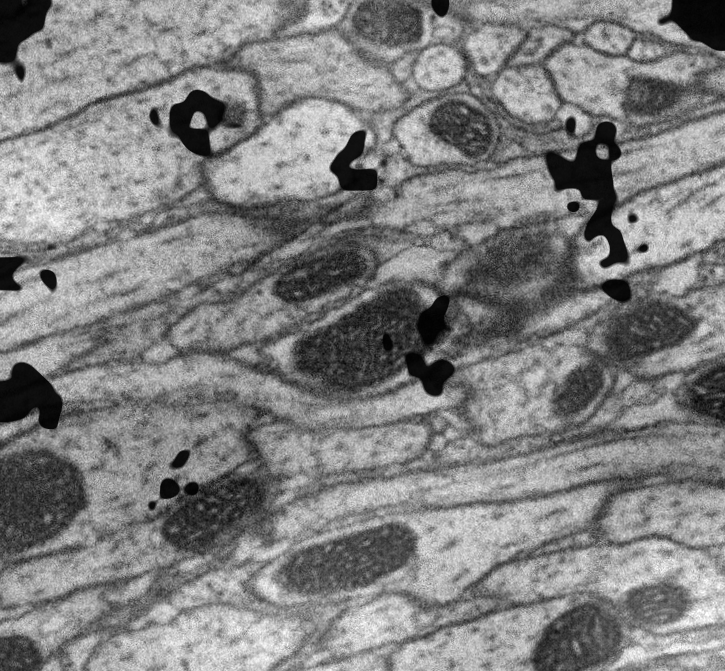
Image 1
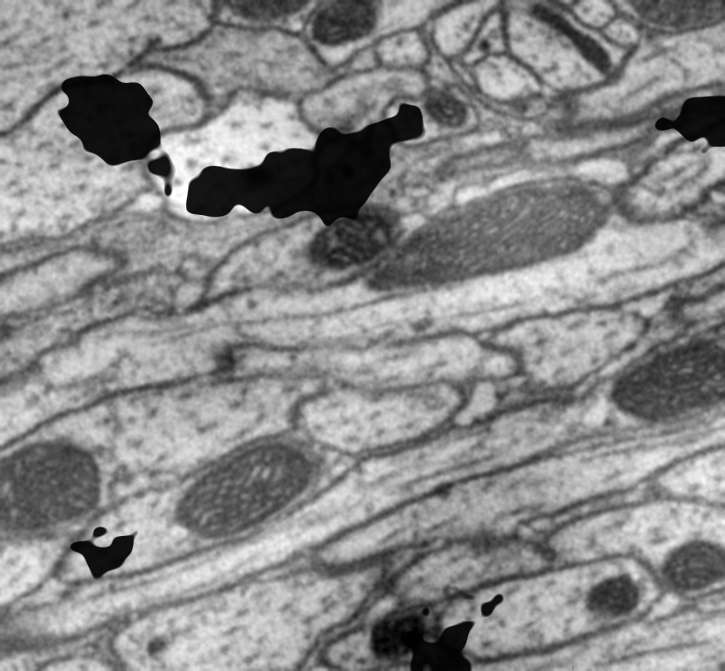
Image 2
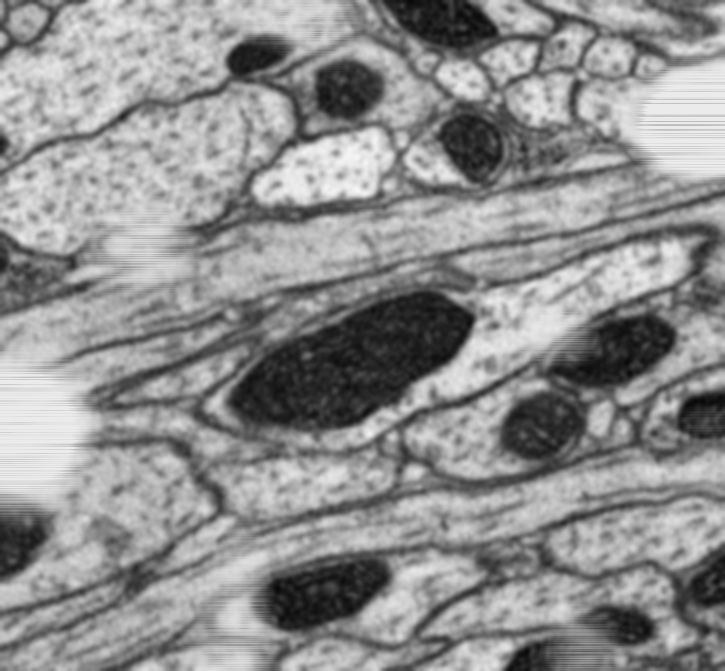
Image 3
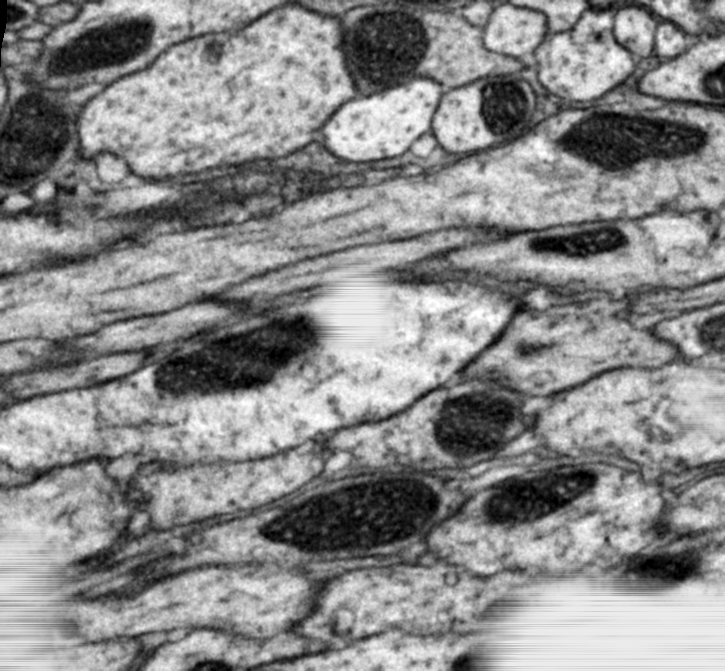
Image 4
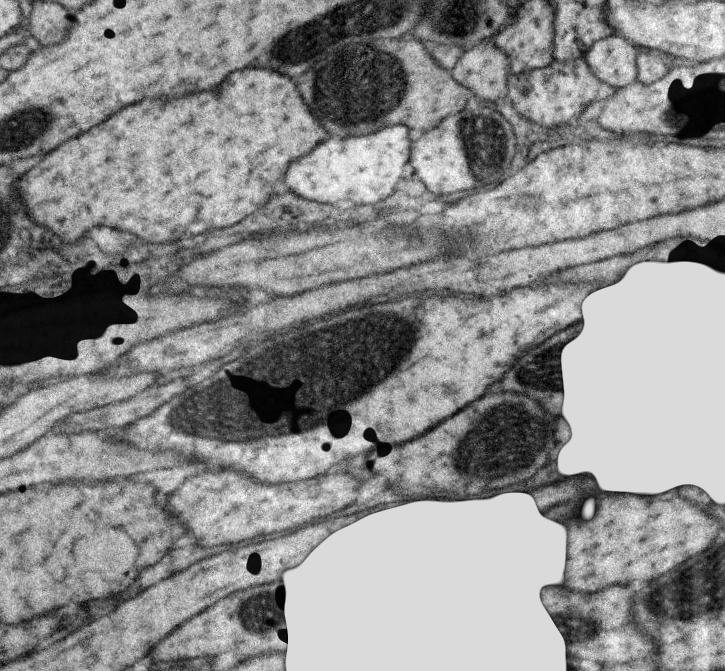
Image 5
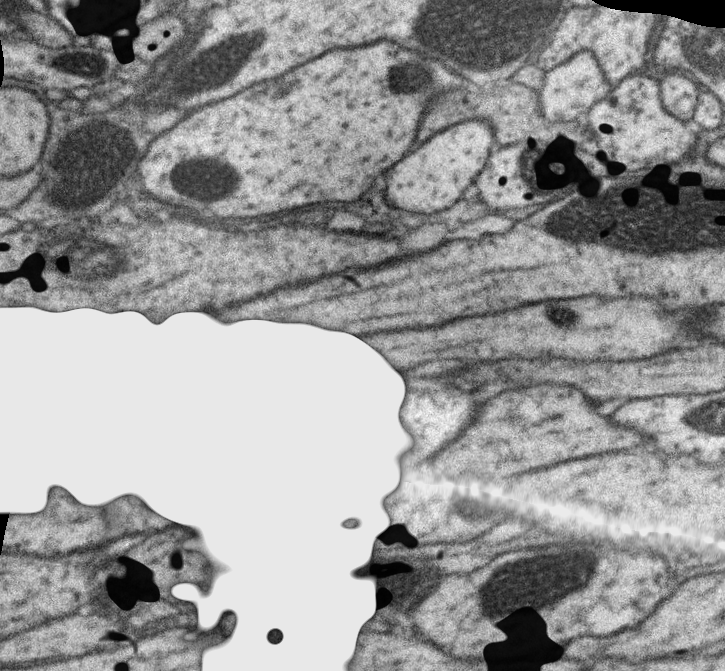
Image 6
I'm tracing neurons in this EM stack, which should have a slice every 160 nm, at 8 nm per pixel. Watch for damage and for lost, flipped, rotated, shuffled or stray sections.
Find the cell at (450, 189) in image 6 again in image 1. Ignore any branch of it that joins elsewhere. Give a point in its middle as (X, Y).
(313, 147)

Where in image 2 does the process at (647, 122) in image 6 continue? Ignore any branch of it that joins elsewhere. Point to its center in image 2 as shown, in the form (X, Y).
(499, 76)

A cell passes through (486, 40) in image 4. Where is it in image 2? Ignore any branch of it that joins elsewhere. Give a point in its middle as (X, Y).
(408, 49)

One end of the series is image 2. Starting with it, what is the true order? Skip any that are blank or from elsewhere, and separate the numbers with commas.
2, 1, 3, 5, 4, 6

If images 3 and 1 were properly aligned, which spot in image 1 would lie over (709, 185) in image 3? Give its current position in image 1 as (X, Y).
(706, 170)

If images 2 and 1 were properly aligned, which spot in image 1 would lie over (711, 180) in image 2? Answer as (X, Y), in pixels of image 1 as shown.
(724, 209)

